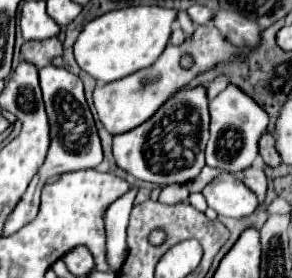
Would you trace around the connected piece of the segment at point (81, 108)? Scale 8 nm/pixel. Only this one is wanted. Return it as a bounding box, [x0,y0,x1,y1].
[25,65,103,205]

